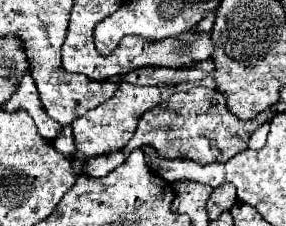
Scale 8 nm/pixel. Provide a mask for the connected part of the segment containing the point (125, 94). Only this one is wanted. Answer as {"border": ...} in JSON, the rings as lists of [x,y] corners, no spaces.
{"border":[[[127,82],[119,84],[117,94],[103,102],[101,106],[85,112],[85,116],[73,120],[73,132],[75,132],[75,154],[73,154],[73,168],[83,174],[83,160],[81,156],[99,156],[99,154],[109,154],[113,150],[121,150],[129,138],[133,136],[137,122],[141,114],[161,102],[159,90],[153,90],[153,86],[133,86]]]}

